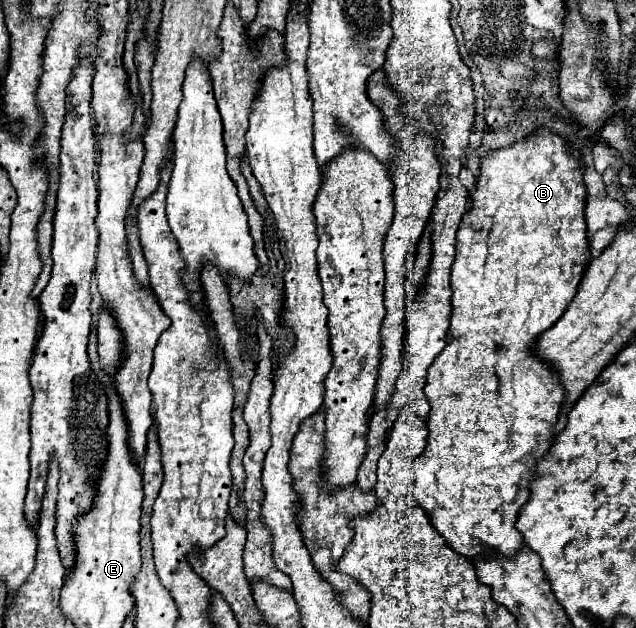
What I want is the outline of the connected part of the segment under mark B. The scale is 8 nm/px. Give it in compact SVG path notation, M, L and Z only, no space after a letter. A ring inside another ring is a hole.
M537 128L537 132L533 132L531 136L519 140L507 148L497 148L497 150L485 152L481 156L481 172L477 176L475 190L471 194L471 208L465 212L465 216L459 224L457 254L455 254L455 262L451 268L451 290L453 290L453 294L451 294L451 306L453 306L451 326L447 332L447 344L445 344L443 352L439 352L439 356L433 360L433 364L427 372L425 396L431 404L431 412L429 412L429 420L427 420L429 440L427 440L423 454L413 462L413 470L415 470L415 478L417 478L417 482L415 482L417 502L421 504L421 508L425 508L433 528L447 540L447 544L455 552L459 552L467 558L473 558L481 552L485 552L485 554L499 552L503 556L513 556L523 546L523 536L515 528L517 514L529 498L529 482L535 476L535 464L549 452L549 448L553 444L555 424L557 424L557 416L559 416L561 402L563 402L563 388L559 384L559 376L555 372L551 372L549 364L535 358L531 348L533 348L535 340L541 336L541 332L551 328L563 316L569 302L575 298L579 282L581 282L581 278L589 266L589 260L591 260L591 248L589 248L589 240L587 240L587 222L585 222L587 190L583 184L583 168L585 166L579 158L579 150L571 148L559 134L555 134L547 128Z

